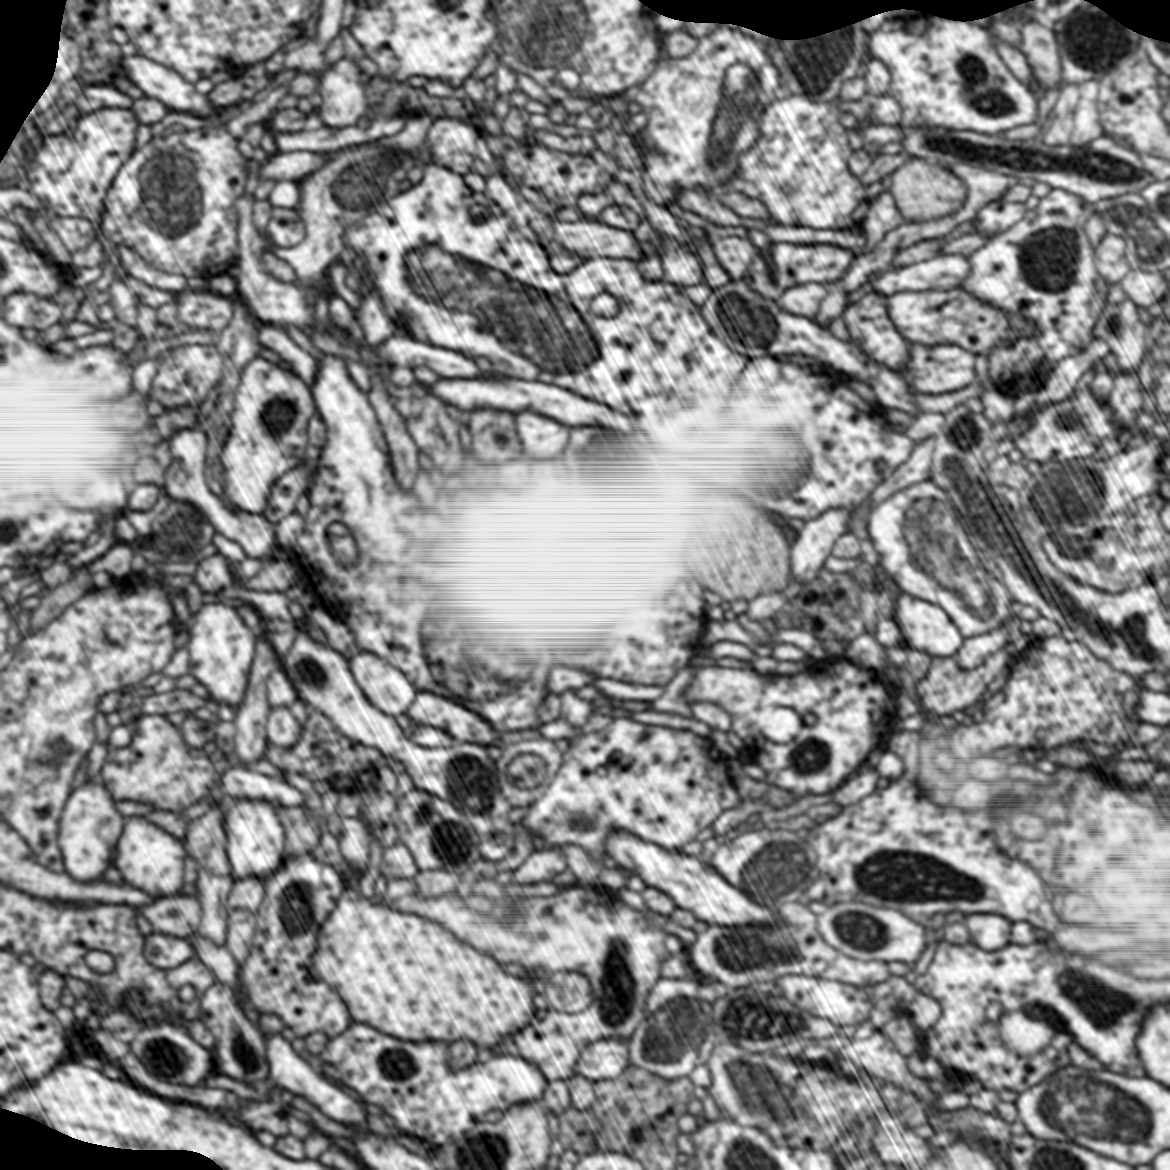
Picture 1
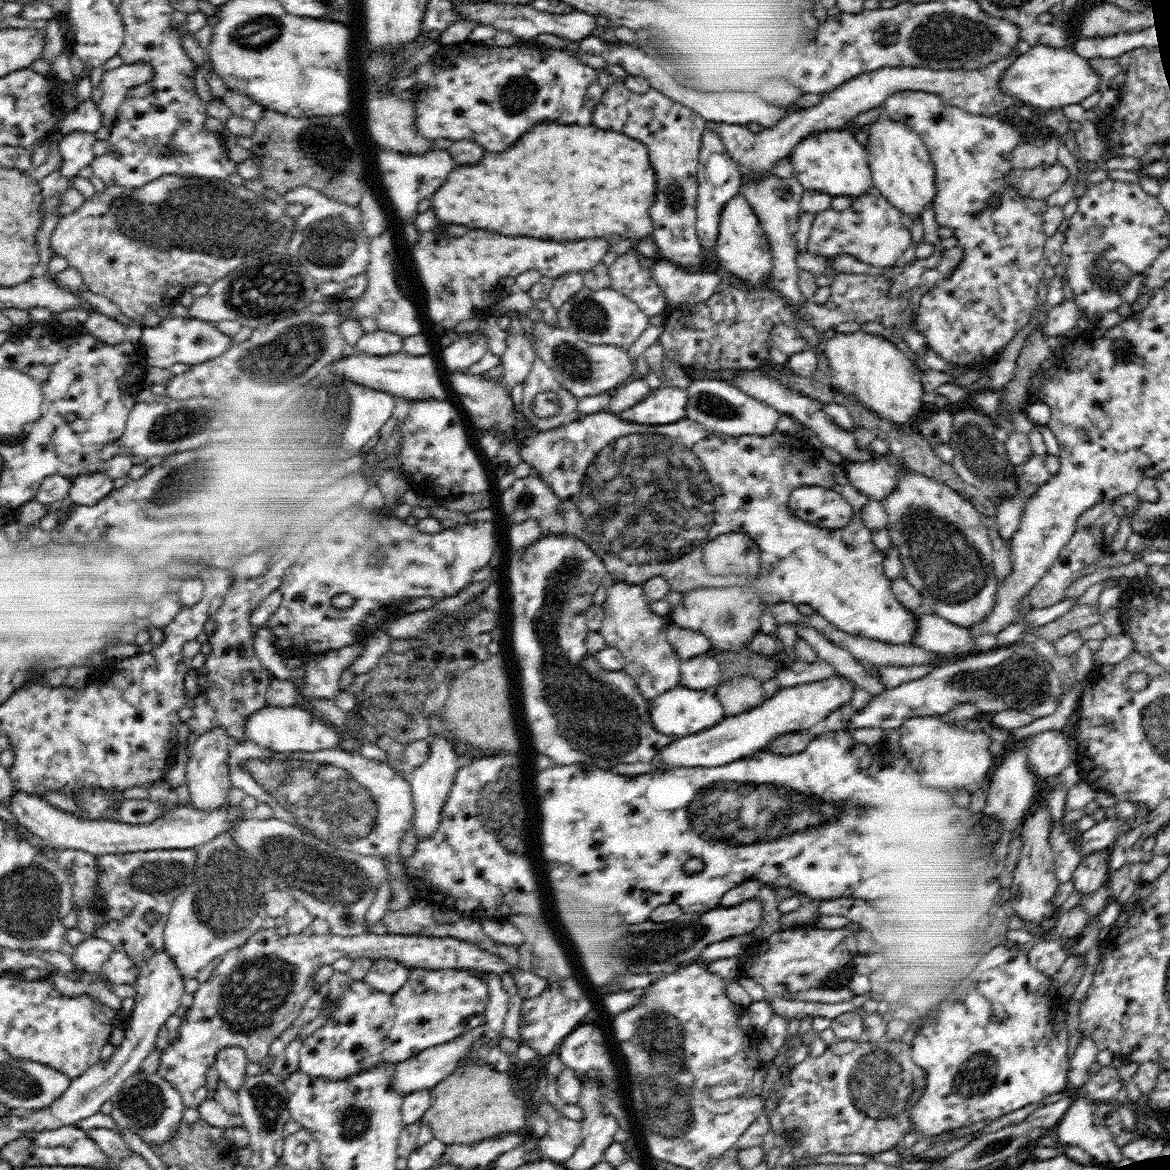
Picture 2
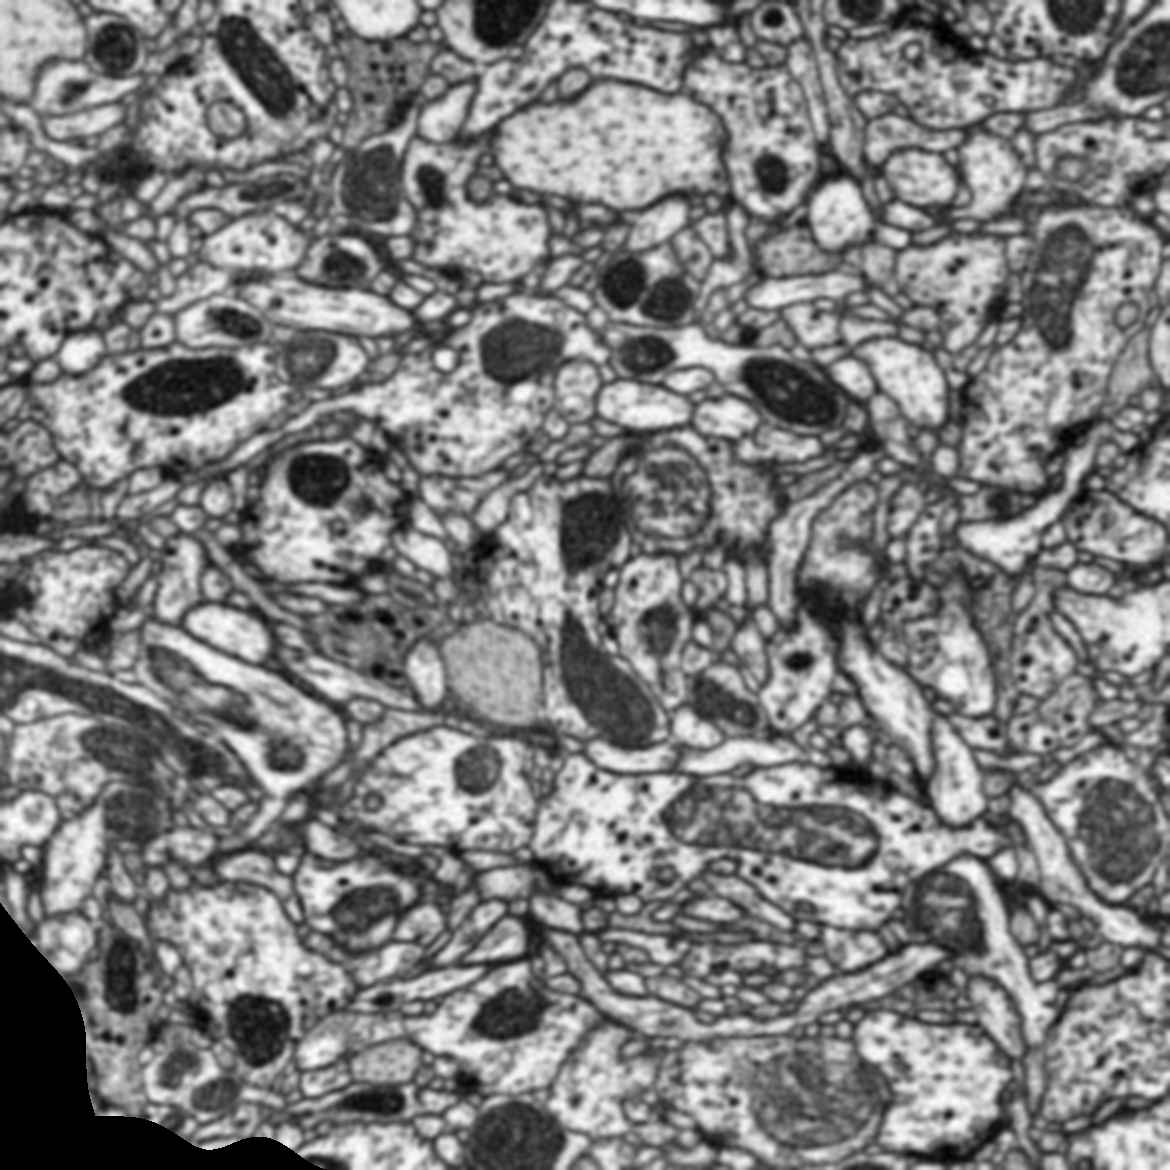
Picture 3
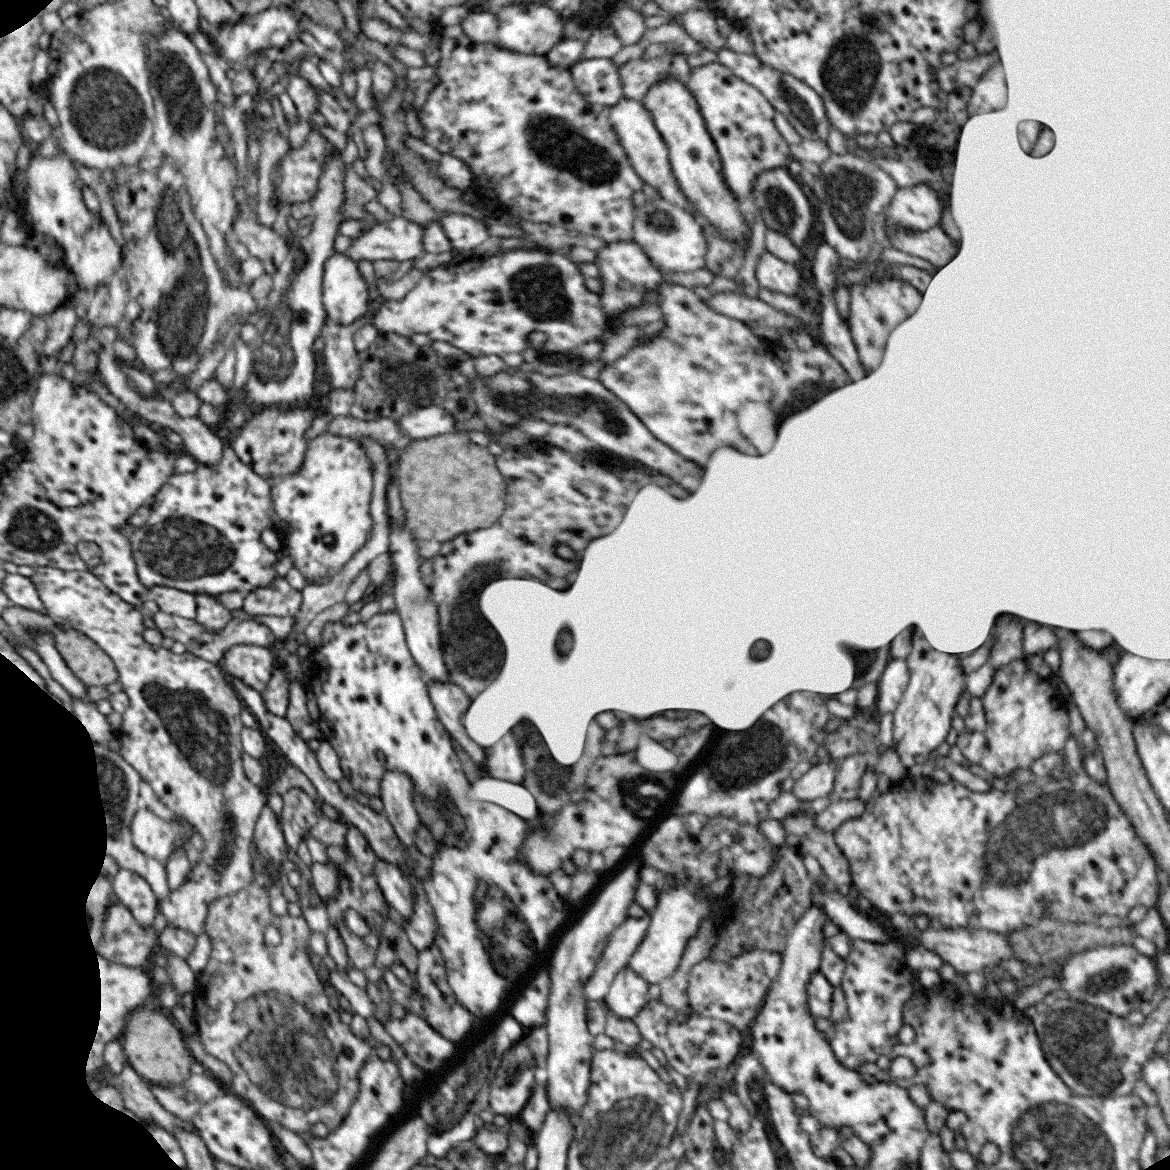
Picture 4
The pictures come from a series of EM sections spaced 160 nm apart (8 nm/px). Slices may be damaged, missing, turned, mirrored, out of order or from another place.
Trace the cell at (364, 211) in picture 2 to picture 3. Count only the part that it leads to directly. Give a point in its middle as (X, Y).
(441, 120)

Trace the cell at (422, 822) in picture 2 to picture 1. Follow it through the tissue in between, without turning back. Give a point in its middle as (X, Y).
(812, 545)

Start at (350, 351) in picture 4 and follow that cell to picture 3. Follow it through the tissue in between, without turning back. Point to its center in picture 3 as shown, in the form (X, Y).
(334, 681)

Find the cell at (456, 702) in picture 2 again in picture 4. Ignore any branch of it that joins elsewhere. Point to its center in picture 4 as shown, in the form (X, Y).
(449, 483)

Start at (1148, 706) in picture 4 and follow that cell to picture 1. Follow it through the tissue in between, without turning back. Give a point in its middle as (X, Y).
(88, 824)

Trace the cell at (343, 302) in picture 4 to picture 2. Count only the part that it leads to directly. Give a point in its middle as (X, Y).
(284, 730)

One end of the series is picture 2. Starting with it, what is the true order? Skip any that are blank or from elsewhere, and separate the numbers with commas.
2, 1, 3, 4

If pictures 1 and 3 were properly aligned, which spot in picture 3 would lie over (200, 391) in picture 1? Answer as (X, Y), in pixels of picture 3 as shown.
(1028, 655)

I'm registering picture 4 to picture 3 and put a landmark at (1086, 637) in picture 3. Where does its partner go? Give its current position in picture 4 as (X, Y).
(764, 1024)

